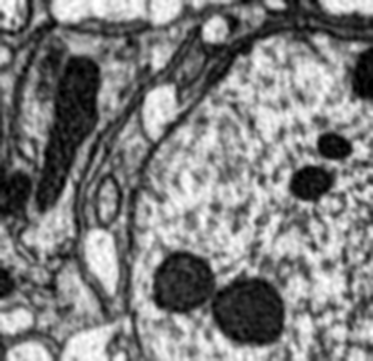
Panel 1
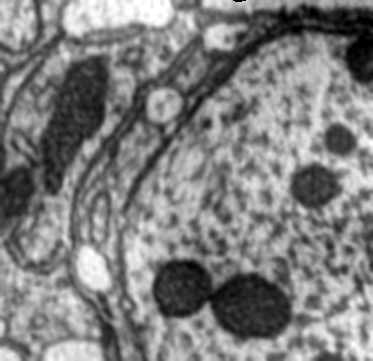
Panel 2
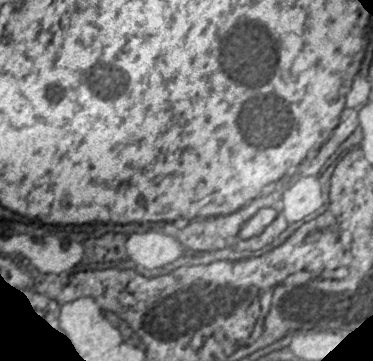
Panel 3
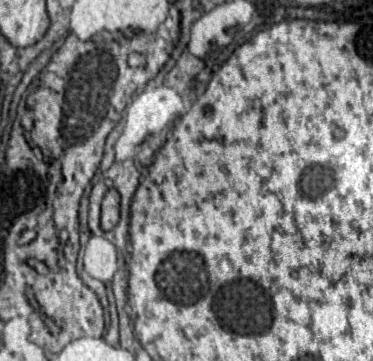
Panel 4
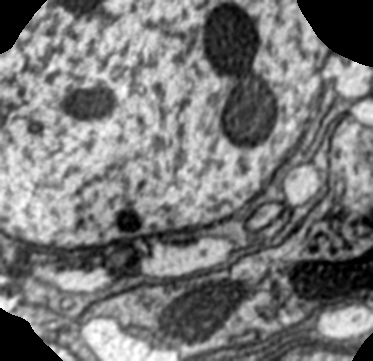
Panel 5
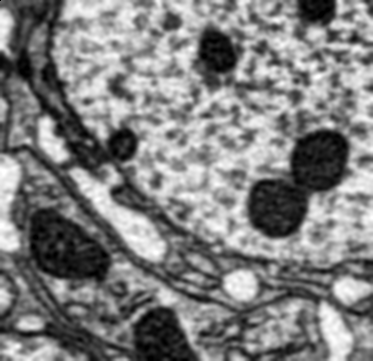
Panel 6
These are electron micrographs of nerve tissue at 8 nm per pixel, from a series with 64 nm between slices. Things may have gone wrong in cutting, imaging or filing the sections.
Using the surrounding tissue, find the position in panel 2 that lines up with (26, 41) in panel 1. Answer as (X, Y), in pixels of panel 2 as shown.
(34, 56)

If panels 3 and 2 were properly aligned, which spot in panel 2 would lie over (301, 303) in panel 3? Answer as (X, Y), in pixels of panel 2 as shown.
(18, 193)

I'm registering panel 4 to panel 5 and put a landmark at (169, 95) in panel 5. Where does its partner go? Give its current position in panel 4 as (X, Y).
(260, 229)

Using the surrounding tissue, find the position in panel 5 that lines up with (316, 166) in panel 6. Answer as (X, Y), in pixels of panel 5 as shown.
(235, 47)

